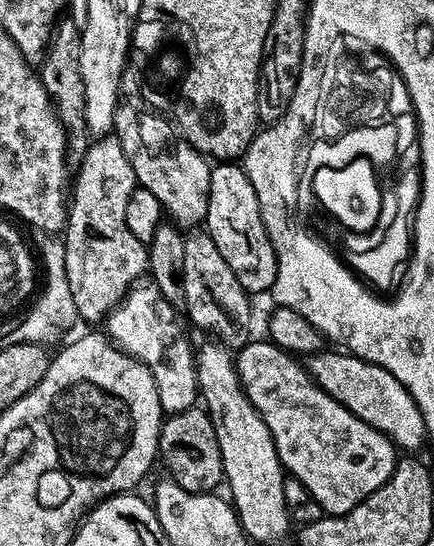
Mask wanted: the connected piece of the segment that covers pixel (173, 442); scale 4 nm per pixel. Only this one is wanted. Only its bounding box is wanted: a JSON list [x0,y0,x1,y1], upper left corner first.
[158,405,224,493]

